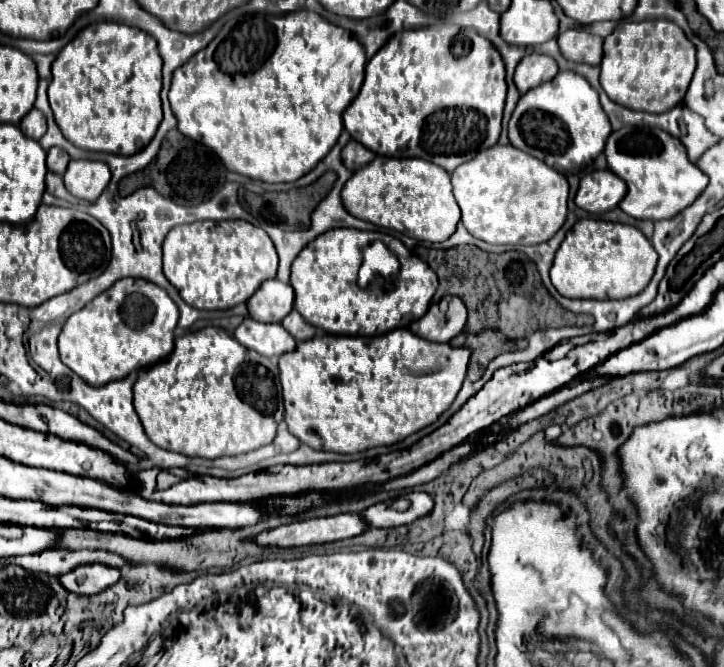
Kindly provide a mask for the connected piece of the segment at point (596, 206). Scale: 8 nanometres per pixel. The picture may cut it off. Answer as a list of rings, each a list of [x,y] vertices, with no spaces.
[[[609,169],[593,171],[581,179],[579,191],[575,195],[575,205],[587,213],[601,215],[615,209],[625,197],[625,191],[625,183]]]

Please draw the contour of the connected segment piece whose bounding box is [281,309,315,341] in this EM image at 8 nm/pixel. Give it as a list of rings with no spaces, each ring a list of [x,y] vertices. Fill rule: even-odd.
[[[295,309],[281,321],[281,325],[283,325],[297,341],[305,341],[305,339],[311,339],[311,337],[315,335],[315,327],[309,325],[309,323],[299,315],[299,311],[295,311]]]

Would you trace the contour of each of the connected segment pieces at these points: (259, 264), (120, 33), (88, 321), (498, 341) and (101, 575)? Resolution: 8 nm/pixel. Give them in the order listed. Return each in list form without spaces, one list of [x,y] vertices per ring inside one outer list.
[[[206,219],[191,225],[177,225],[169,231],[163,243],[163,273],[167,281],[179,291],[183,301],[195,309],[231,309],[245,303],[263,281],[277,275],[277,251],[269,235],[247,221],[233,219]]]
[[[93,23],[67,43],[51,65],[49,103],[65,139],[79,149],[135,155],[145,149],[161,123],[161,57],[153,37],[121,23]]]
[[[121,279],[105,293],[97,295],[91,303],[87,303],[81,311],[73,313],[59,335],[59,355],[61,361],[77,373],[85,383],[93,387],[107,385],[109,381],[117,381],[127,377],[131,371],[139,371],[147,365],[159,363],[173,351],[173,329],[179,319],[177,305],[169,299],[165,289],[143,281],[143,279]]]
[[[481,331],[477,335],[465,335],[461,337],[461,345],[465,345],[471,351],[471,363],[467,369],[467,379],[477,381],[481,379],[487,365],[501,353],[511,351],[511,341],[505,339],[499,331]]]
[[[89,563],[85,567],[75,567],[73,571],[59,577],[63,587],[77,595],[93,595],[101,593],[109,585],[117,583],[121,577],[117,567],[109,567],[103,563]]]

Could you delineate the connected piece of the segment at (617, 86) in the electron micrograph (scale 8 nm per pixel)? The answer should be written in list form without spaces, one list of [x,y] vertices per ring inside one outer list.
[[[655,19],[645,23],[621,23],[603,45],[601,85],[609,99],[633,111],[665,113],[679,103],[689,89],[695,71],[695,45],[673,21]]]

